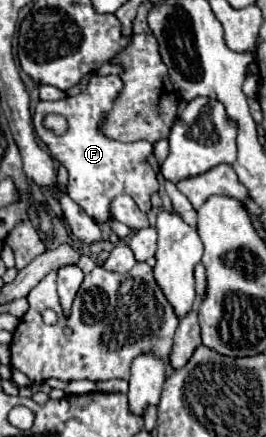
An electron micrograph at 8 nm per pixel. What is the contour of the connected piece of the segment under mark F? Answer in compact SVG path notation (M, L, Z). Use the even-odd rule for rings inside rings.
M93 72L87 82L87 88L81 90L77 96L65 96L55 102L39 102L33 116L37 136L47 144L49 152L69 172L67 194L97 222L107 222L111 218L109 204L117 194L129 194L139 208L151 208L149 198L159 188L155 172L147 164L147 156L153 152L153 144L147 140L119 142L107 138L99 128L99 122L107 118L121 90L123 80L119 76L101 76ZM51 112L61 114L69 122L69 130L63 136L57 136L43 124L43 118Z

